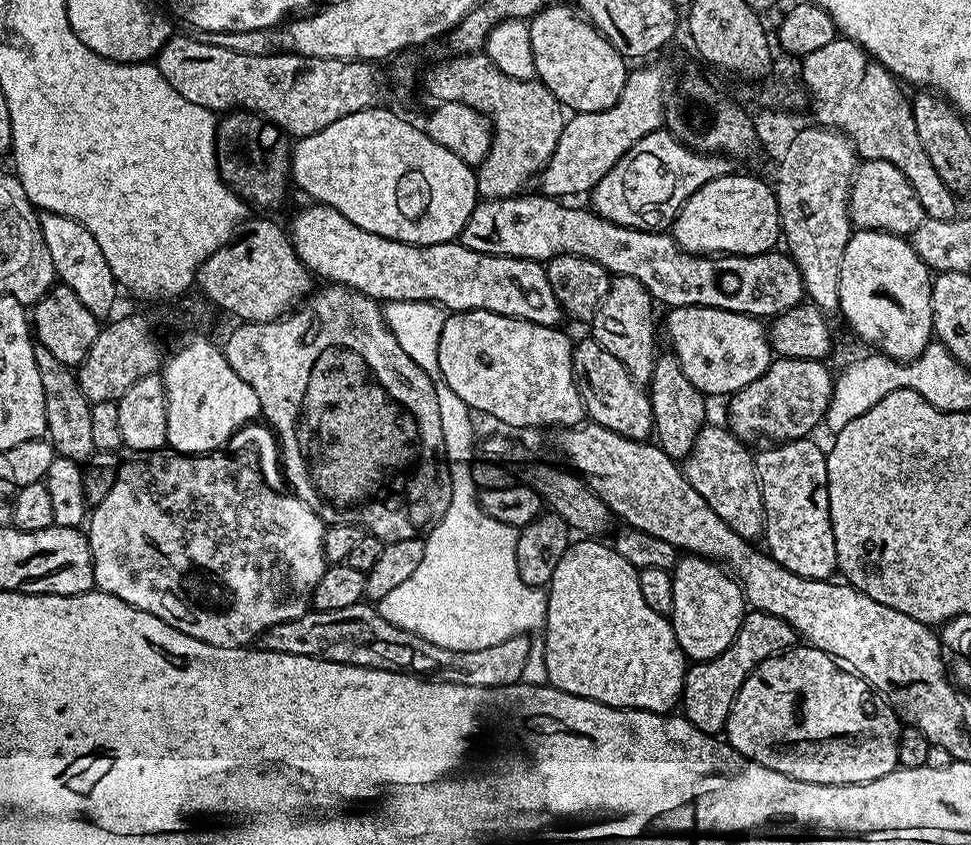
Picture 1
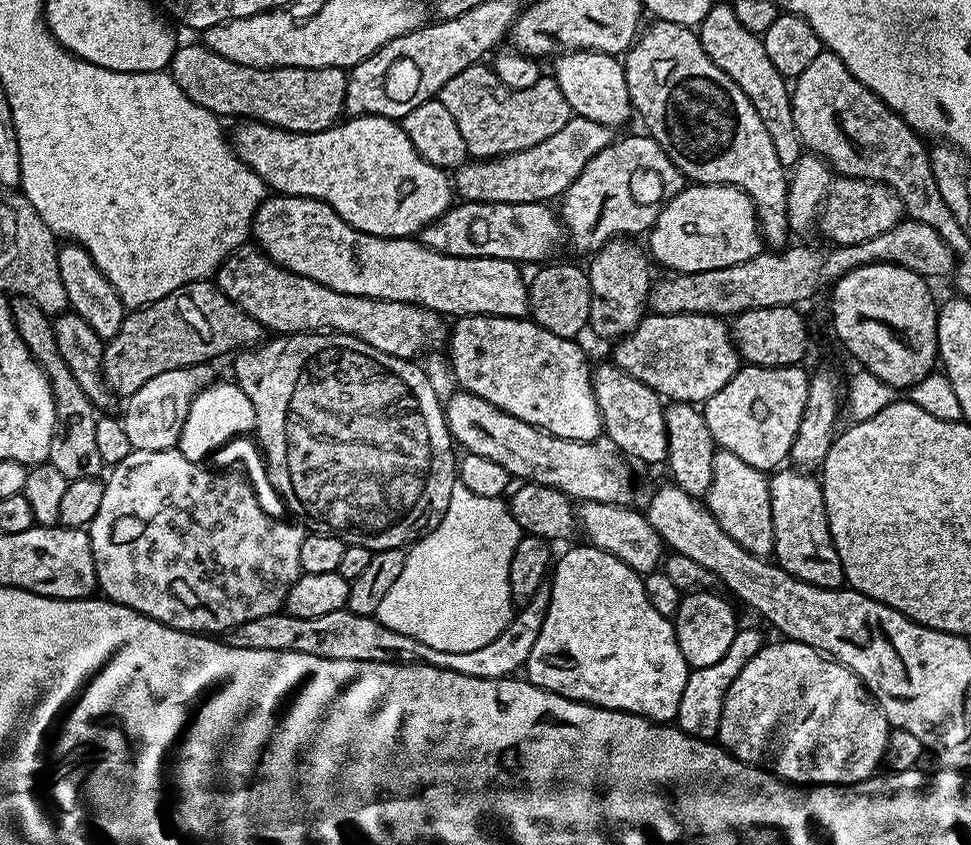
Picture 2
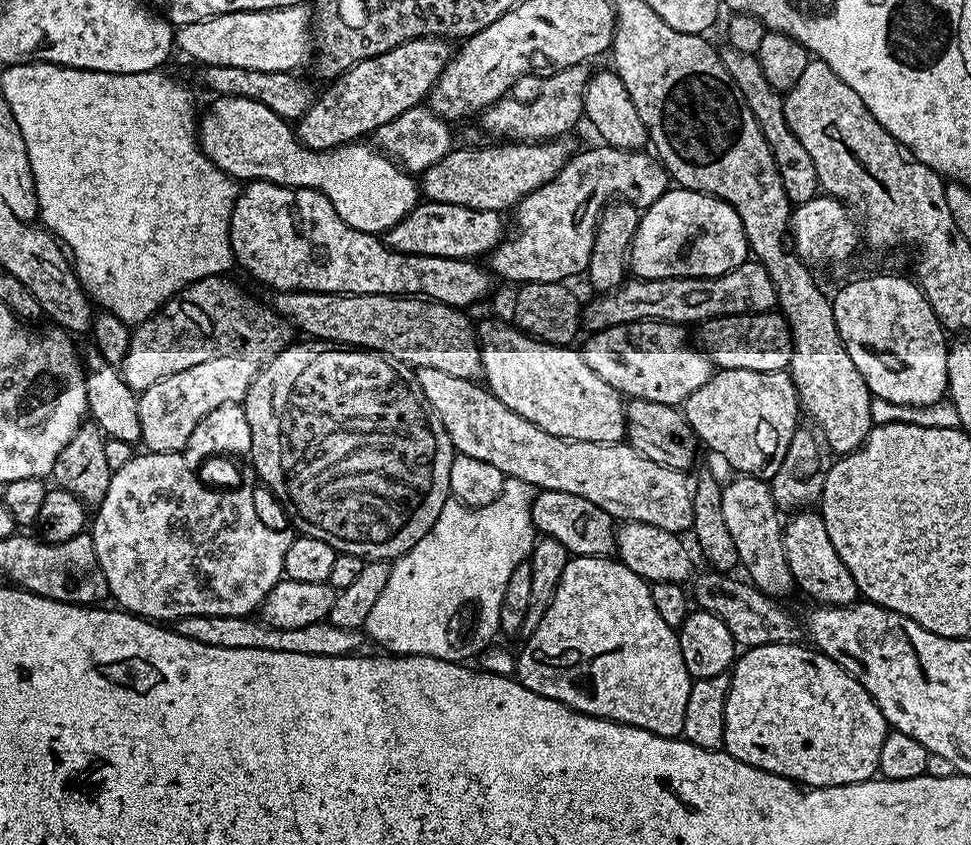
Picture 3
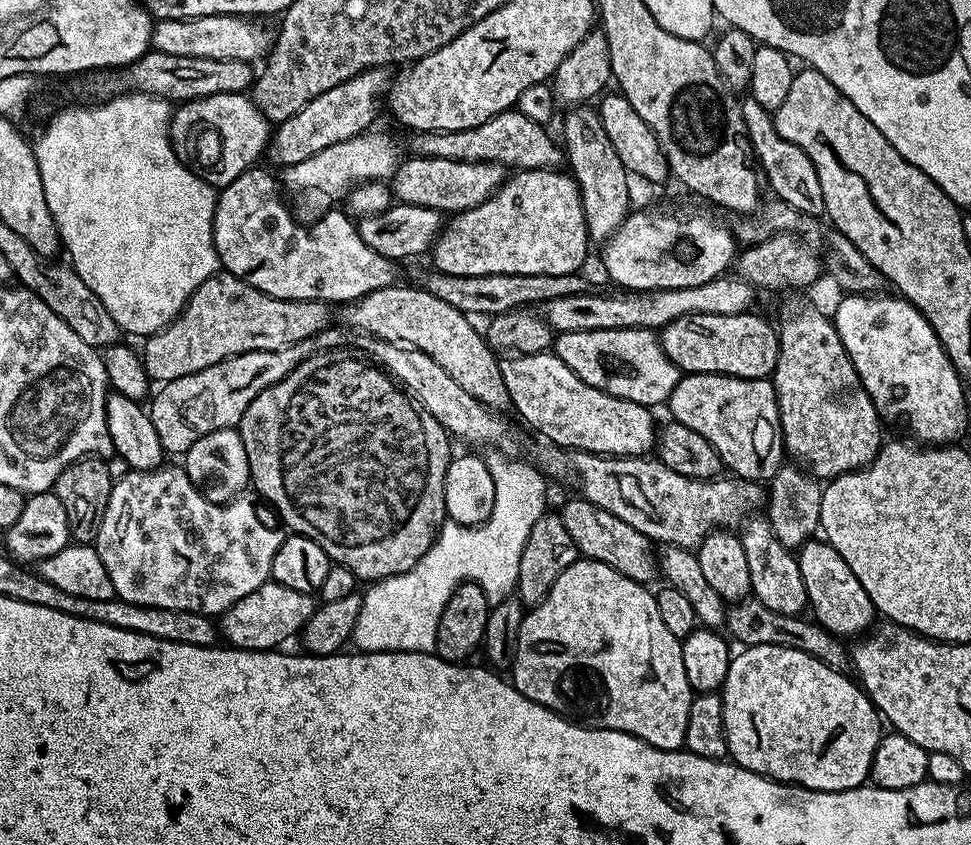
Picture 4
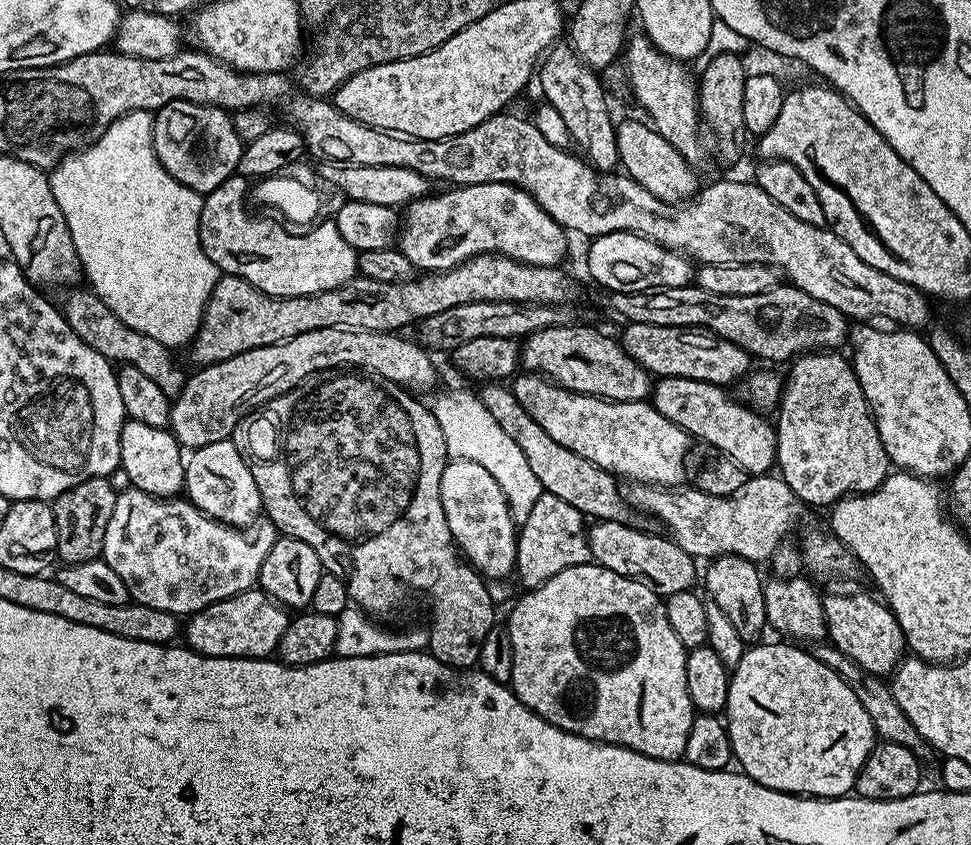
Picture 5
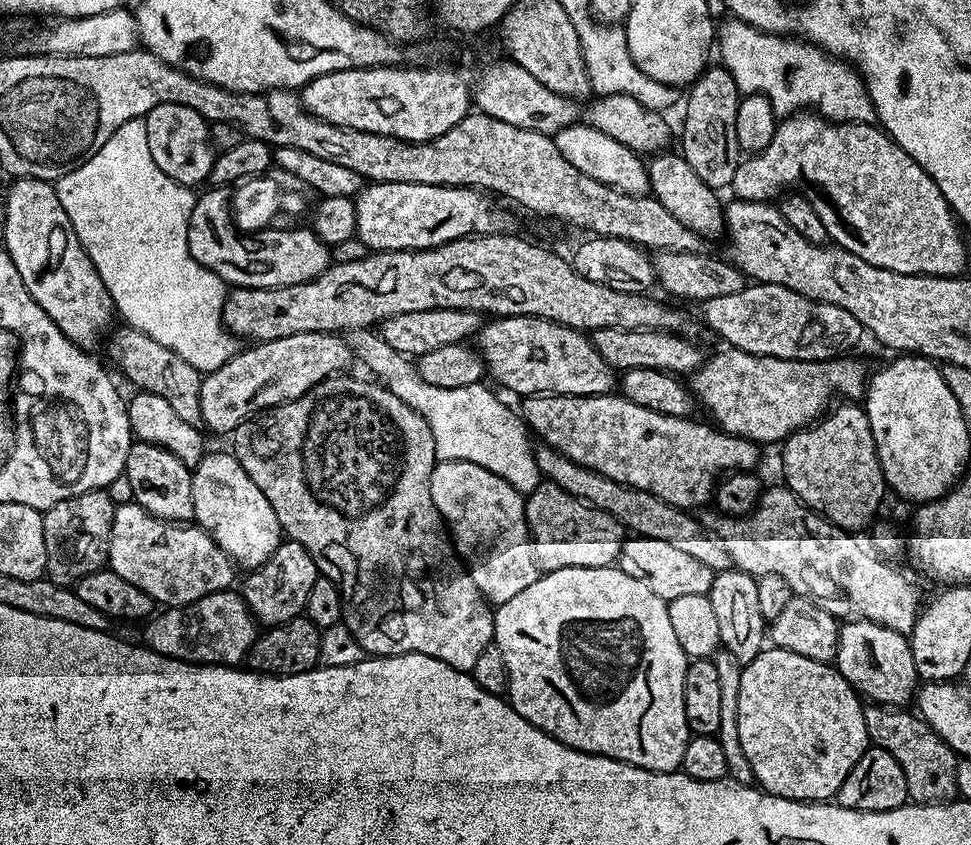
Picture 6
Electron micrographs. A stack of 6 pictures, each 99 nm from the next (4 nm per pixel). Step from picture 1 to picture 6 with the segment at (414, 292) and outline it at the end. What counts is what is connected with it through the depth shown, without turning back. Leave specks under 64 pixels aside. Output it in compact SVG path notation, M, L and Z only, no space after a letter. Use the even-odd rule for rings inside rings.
M212 186L207 190L209 192L201 191L197 195L196 205L190 214L188 245L192 257L214 274L218 274L225 285L238 288L281 288L313 280L314 277L321 276L327 270L330 263L329 245L321 242L311 227L297 226L290 230L276 230L267 226L257 232L245 234L232 224L229 193L220 186Z

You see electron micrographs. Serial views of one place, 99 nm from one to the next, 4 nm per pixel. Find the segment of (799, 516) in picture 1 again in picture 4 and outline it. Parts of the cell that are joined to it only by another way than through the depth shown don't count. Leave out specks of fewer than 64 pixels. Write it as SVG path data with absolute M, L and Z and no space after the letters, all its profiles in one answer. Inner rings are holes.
M813 538L799 548L798 559L802 582L806 582L808 608L816 623L841 638L859 637L873 627L872 619L878 616L874 602L870 602L870 594L862 590L862 582L854 578L854 570L846 566L838 550L831 548L823 539Z

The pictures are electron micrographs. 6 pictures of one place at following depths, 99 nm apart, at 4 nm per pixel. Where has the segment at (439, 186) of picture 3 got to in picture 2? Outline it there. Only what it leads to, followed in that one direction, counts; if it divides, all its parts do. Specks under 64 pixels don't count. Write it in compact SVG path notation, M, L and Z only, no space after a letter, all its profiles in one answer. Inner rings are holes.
M573 115L572 120L566 122L566 126L562 126L562 130L558 130L558 134L550 134L550 138L546 138L546 142L538 142L538 146L530 146L526 150L511 152L505 156L493 156L491 160L472 158L461 164L454 172L455 195L461 201L473 200L474 202L510 202L511 204L534 202L535 204L543 204L555 201L563 196L564 191L574 182L574 178L578 178L578 174L582 174L582 170L586 170L586 162L590 162L590 158L594 158L594 154L606 150L606 146L613 143L613 140L613 129L598 122L590 122L590 118Z

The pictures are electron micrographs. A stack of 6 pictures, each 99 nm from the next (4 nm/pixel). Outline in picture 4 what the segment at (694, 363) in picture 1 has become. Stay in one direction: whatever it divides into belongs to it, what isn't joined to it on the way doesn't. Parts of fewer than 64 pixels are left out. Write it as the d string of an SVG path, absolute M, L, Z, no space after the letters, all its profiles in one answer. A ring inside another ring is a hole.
M650 328L622 330L574 330L555 337L554 351L582 382L635 404L667 405L674 386L682 375L680 369L666 358L659 335Z

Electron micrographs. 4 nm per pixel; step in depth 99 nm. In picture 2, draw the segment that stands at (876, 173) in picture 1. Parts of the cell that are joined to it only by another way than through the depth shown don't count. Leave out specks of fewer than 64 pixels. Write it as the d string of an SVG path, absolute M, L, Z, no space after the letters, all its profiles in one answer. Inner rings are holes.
M840 176L833 179L828 189L818 217L819 231L824 231L825 241L833 245L857 244L870 242L870 238L878 238L878 234L886 234L905 215L904 203L896 193L879 180L858 180L855 176Z

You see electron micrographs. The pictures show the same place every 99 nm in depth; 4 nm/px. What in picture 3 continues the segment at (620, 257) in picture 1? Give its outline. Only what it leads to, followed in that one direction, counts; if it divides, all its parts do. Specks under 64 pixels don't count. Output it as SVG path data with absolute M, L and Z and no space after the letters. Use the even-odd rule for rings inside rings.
M433 200L427 202L417 203L414 210L410 210L410 214L406 214L406 218L402 218L402 222L398 222L393 226L389 232L383 233L382 239L388 247L393 248L396 252L402 254L418 254L419 256L437 256L438 258L454 258L455 260L472 260L473 258L483 257L485 254L491 253L493 248L497 248L500 245L500 241L505 239L506 228L504 232L504 219L505 217L499 212L491 212L490 210L474 210L473 208L467 208L466 206L454 206L453 204L447 204L446 202L434 202Z

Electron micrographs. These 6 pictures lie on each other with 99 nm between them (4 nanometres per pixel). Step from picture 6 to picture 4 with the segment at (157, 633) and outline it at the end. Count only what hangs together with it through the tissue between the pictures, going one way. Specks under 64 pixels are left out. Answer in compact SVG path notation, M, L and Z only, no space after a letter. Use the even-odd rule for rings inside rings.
M269 582L224 611L218 620L218 632L234 648L248 648L252 652L276 650L284 646L291 636L292 639L299 637L317 607L318 600L313 593L290 590L290 586Z

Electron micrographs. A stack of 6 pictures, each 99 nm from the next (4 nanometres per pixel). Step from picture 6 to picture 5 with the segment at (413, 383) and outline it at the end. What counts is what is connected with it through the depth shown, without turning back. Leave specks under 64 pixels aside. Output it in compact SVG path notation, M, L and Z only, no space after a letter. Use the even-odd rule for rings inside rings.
M456 388L453 392L440 392L433 400L430 407L438 426L442 426L442 438L446 442L449 457L478 462L494 474L494 482L502 486L502 494L512 512L512 519L517 525L524 524L530 515L534 502L544 493L544 487L538 478L530 471L530 465L518 445L503 432L502 426L494 422L490 410L481 402L475 391L463 392Z

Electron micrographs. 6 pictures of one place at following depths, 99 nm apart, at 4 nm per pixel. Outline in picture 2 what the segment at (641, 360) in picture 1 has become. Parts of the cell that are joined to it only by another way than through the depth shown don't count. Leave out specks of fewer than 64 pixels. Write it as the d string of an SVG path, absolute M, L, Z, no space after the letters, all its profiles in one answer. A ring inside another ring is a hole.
M613 238L591 253L592 261L586 264L590 282L590 314L588 328L596 336L609 342L633 332L646 315L648 292L654 275L648 269L649 257L645 249L632 238ZM645 256L645 257L644 257Z

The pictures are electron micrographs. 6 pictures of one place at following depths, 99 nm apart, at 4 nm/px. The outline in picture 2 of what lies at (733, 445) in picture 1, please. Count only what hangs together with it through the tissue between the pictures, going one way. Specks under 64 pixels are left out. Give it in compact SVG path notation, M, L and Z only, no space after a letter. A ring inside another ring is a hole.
M720 450L714 458L714 478L706 497L708 509L714 514L718 526L722 526L722 530L726 530L726 534L730 534L730 538L742 546L742 550L750 550L750 554L765 558L771 557L776 550L768 481L765 473L742 462L738 454Z

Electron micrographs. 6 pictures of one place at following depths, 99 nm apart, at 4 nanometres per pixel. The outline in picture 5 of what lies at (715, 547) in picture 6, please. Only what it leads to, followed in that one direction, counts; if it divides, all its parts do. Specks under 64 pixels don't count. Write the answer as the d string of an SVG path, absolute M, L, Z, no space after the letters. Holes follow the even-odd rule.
M488 382L483 387L484 389L479 389L478 392L481 402L486 406L486 410L490 410L494 422L498 422L503 432L518 445L518 450L522 450L522 455L530 465L530 471L536 475L546 492L554 494L554 498L562 498L562 502L574 506L574 510L593 521L633 523L633 505L626 499L621 481L617 477L602 470L602 466L594 466L590 458L582 458L582 454L574 454L574 450L558 446L558 442L554 442L554 438L550 438L550 434L546 434L546 430L542 430L542 426L538 426L538 422L534 422L534 418L530 418L526 410L522 410L522 402L514 398L507 383Z

